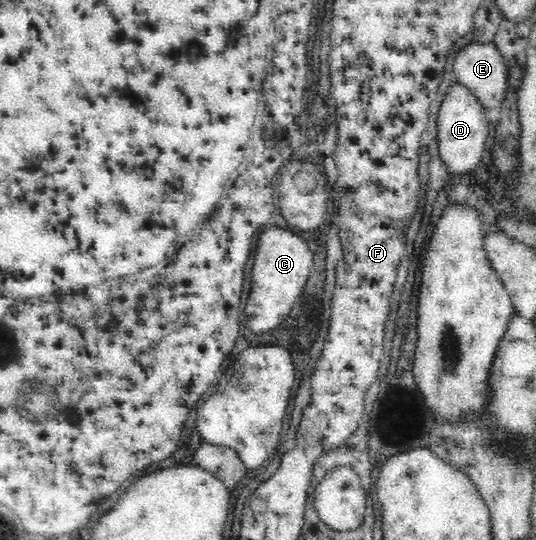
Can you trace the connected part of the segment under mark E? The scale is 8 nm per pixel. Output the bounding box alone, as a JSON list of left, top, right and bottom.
[452,42,508,126]

